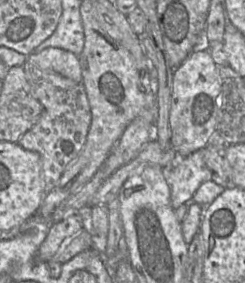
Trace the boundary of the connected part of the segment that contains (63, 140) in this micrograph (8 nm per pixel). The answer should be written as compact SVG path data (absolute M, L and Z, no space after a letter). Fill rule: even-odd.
M28 57L23 70L35 97L42 105L42 114L17 143L40 155L46 195L57 185L66 167L84 147L92 120L91 108L83 82L74 81L52 70L43 70L31 63Z

